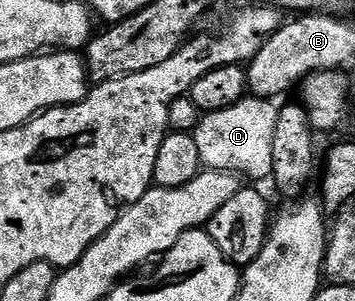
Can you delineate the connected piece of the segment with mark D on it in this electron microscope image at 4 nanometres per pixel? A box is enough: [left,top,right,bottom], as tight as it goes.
[193,95,279,181]

